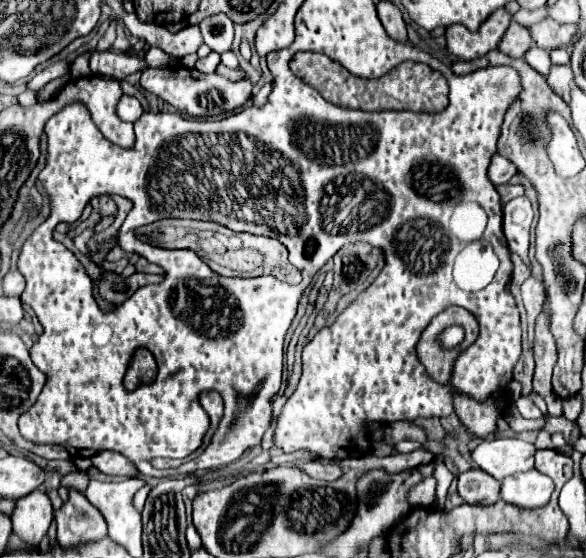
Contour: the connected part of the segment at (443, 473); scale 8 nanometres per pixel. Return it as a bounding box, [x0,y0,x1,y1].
[434,460,454,506]

